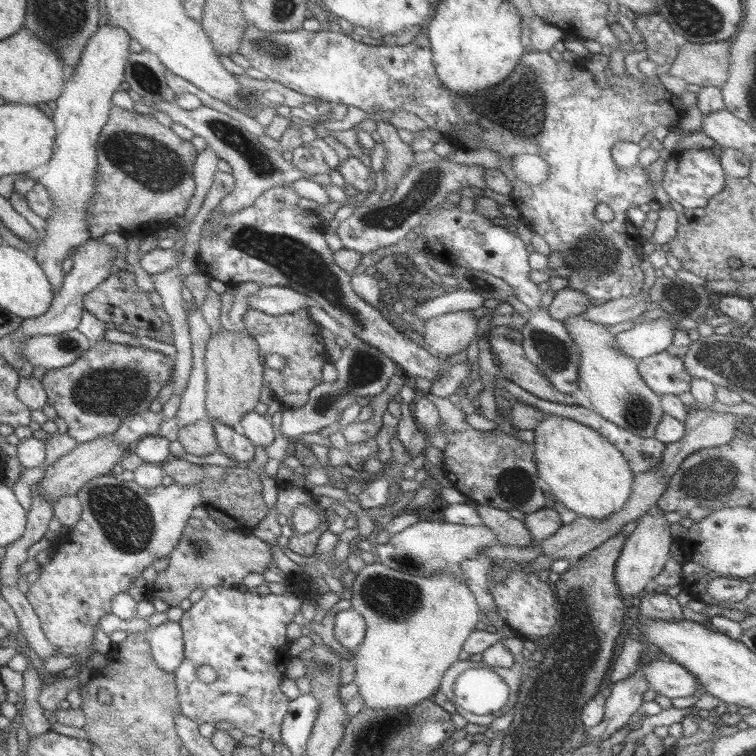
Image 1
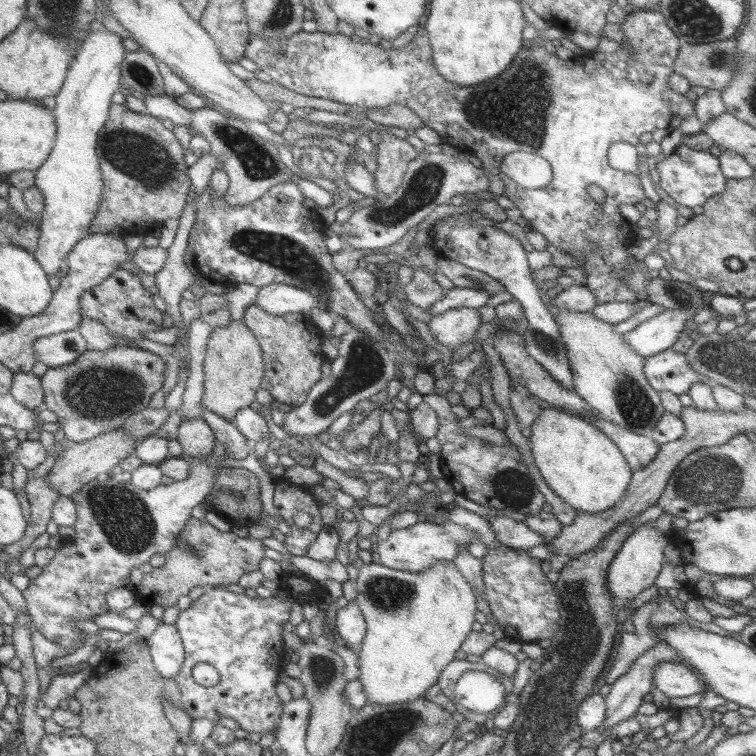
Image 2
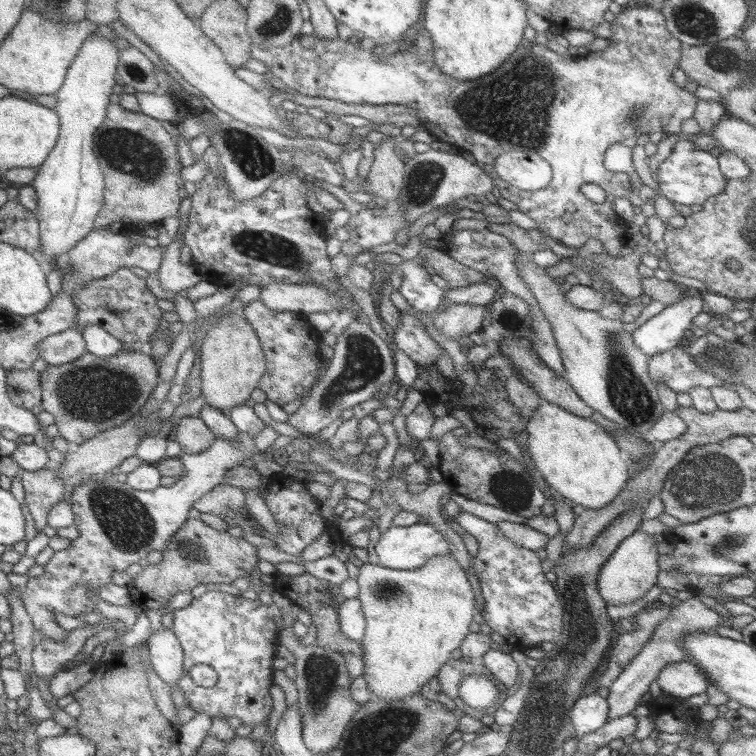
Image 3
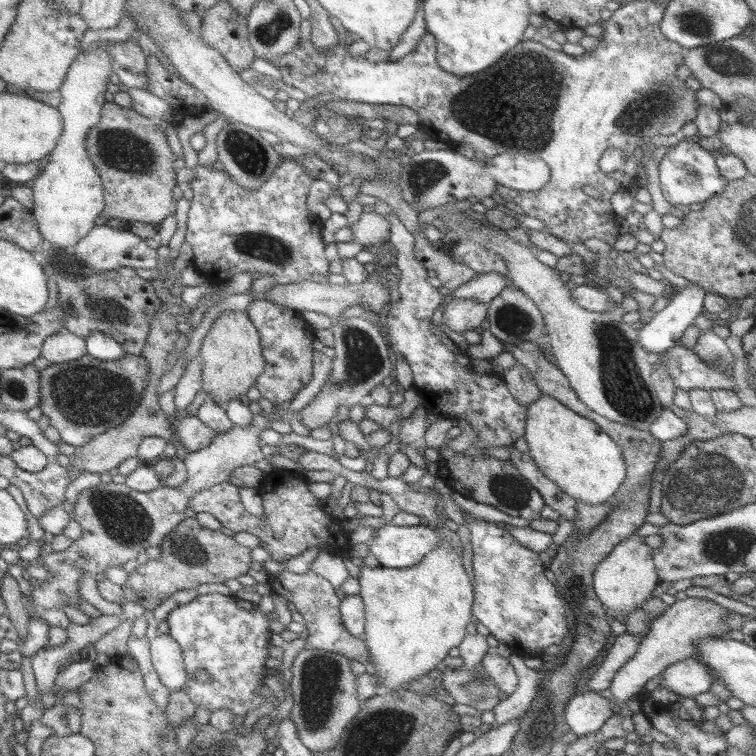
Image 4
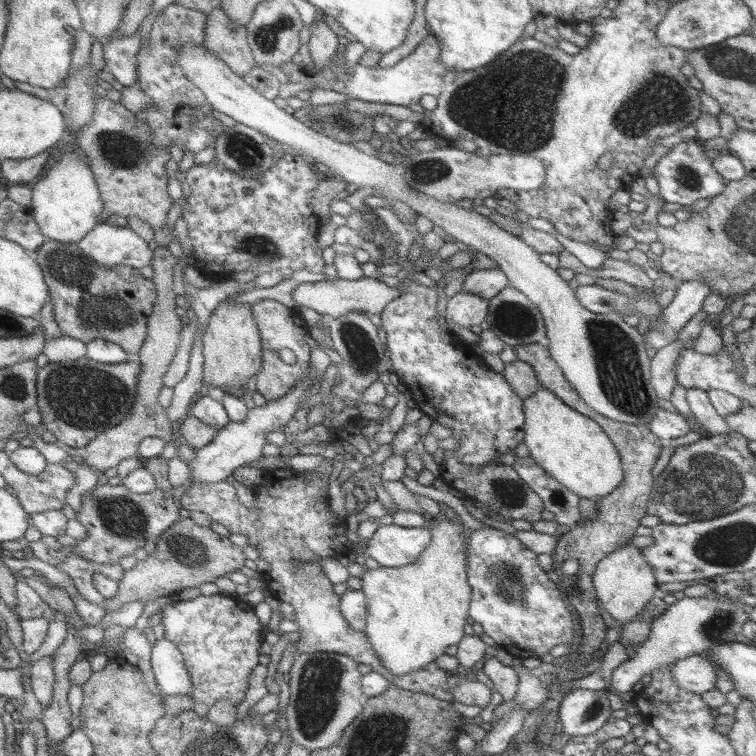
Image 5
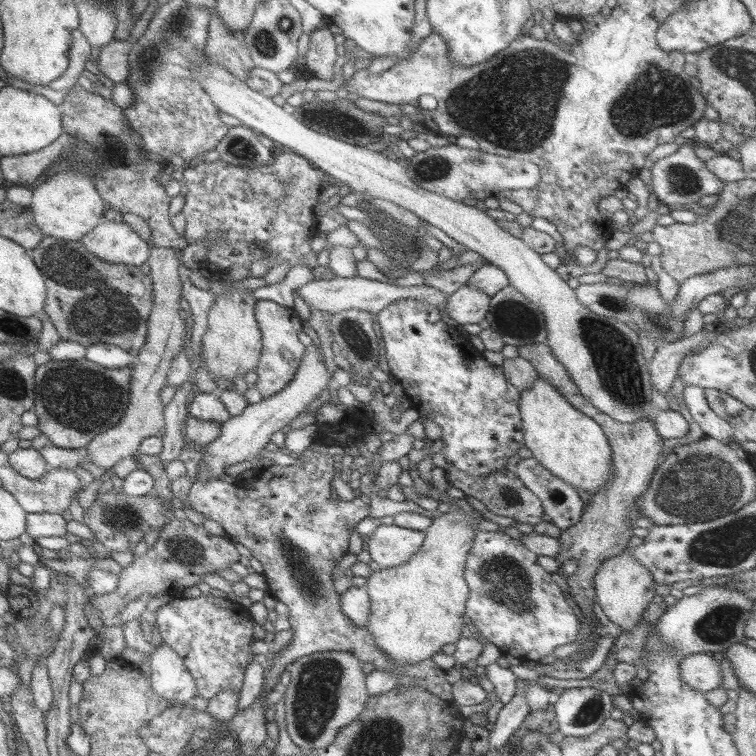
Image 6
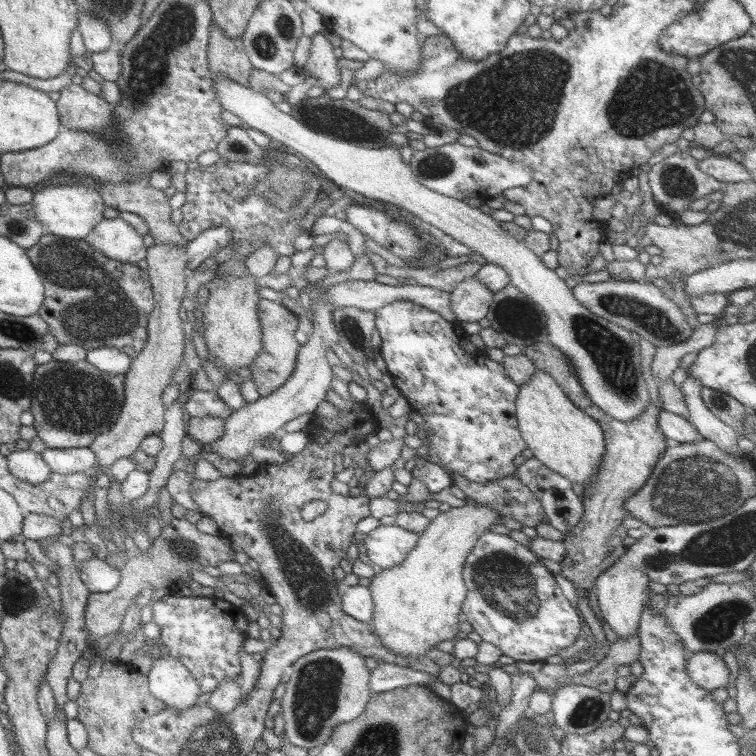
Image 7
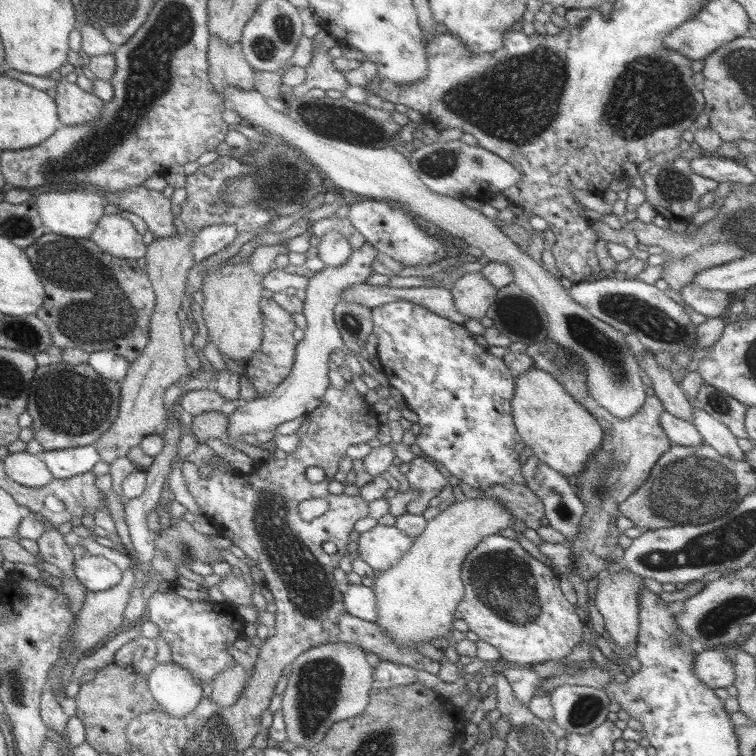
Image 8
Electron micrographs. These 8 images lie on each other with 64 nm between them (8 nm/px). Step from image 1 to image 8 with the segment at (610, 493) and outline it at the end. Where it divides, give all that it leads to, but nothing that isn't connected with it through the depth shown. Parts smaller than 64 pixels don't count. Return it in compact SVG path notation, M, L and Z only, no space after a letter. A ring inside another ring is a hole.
M531 368L514 378L511 414L516 434L524 446L531 449L532 457L563 477L577 478L602 440L602 431L597 421L568 392L565 392L563 386L547 370Z

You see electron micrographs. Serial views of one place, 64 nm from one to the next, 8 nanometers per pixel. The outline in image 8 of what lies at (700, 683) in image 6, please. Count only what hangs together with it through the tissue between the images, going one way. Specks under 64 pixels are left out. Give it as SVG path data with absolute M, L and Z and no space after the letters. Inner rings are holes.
M703 649L693 658L693 672L709 688L725 688L733 682L733 665L724 649Z

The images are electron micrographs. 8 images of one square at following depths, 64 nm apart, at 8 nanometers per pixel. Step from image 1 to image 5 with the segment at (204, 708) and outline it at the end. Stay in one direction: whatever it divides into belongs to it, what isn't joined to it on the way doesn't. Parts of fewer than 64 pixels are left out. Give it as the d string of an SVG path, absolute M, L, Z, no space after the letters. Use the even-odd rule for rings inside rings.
M223 594L200 595L193 599L176 601L172 605L163 605L159 624L163 626L162 638L169 640L181 652L183 664L191 681L187 696L192 701L207 705L207 708L219 699L227 699L229 704L233 705L233 709L236 709L245 697L251 670L259 664L257 656L261 654L260 643L264 640L261 636L263 626L253 613L251 605L243 605L235 597Z

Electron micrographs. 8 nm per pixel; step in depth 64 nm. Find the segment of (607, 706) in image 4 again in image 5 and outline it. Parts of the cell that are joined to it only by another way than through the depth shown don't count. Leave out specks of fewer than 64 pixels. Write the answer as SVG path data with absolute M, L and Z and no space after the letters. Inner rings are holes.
M604 690L568 691L559 701L560 730L567 736L593 734L610 718L611 711Z

